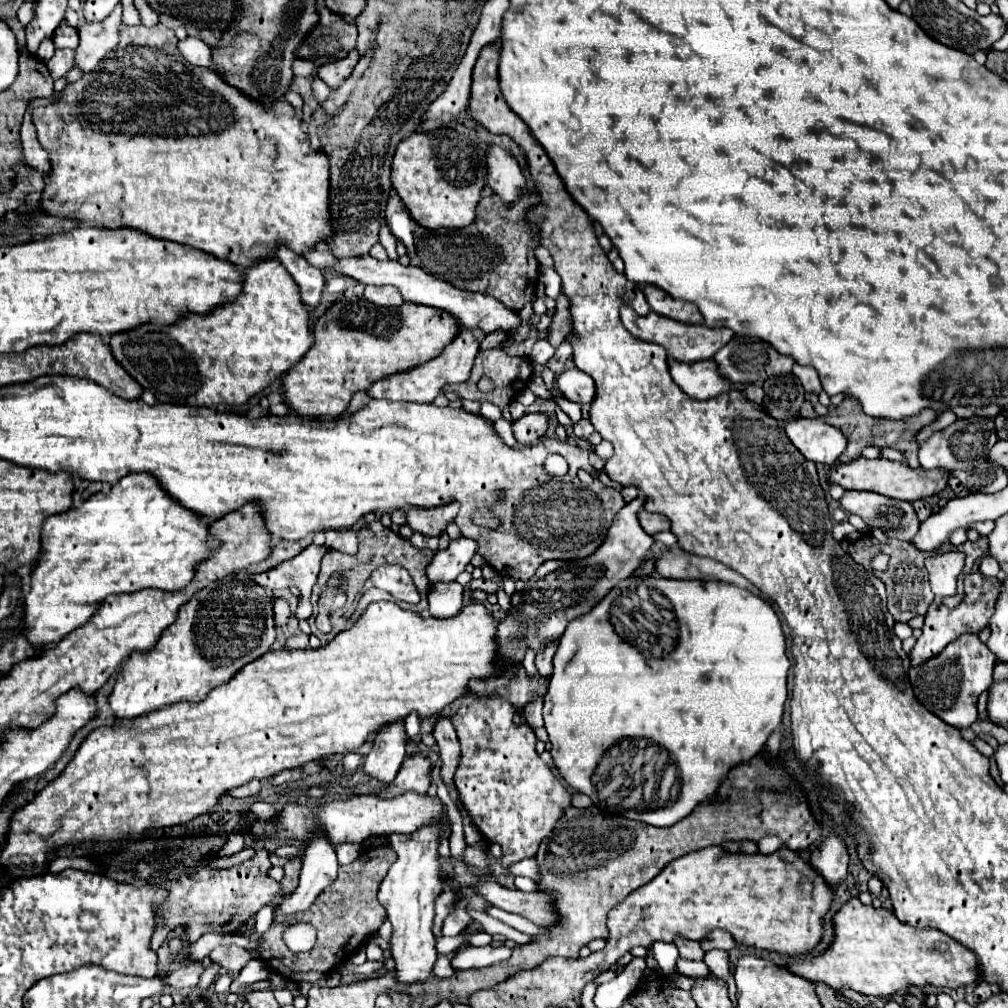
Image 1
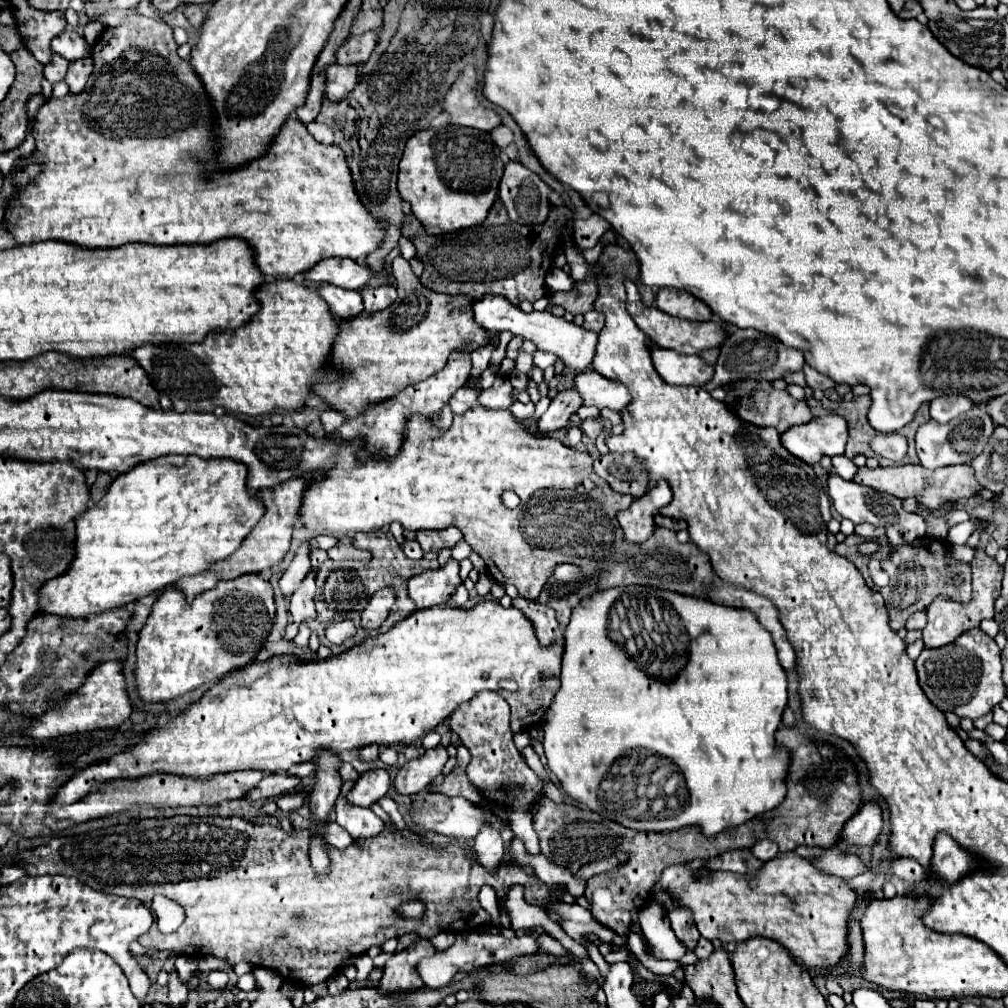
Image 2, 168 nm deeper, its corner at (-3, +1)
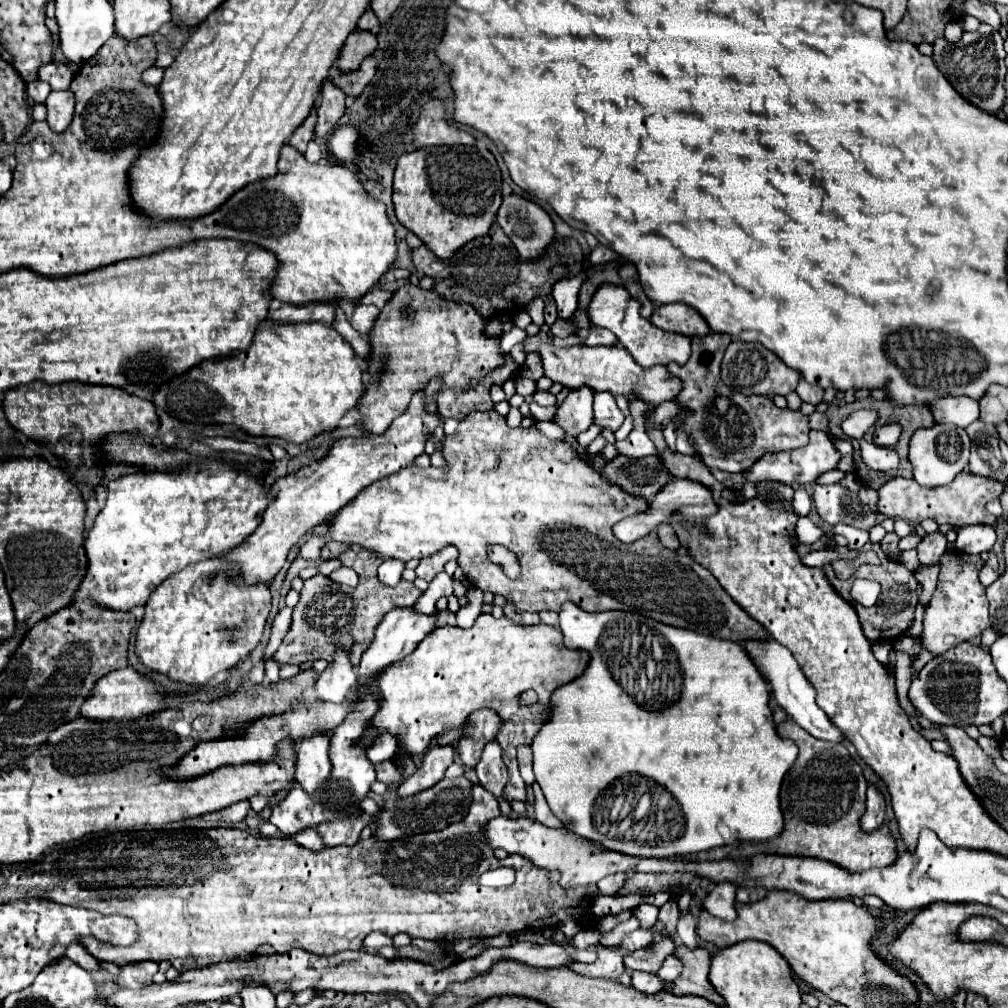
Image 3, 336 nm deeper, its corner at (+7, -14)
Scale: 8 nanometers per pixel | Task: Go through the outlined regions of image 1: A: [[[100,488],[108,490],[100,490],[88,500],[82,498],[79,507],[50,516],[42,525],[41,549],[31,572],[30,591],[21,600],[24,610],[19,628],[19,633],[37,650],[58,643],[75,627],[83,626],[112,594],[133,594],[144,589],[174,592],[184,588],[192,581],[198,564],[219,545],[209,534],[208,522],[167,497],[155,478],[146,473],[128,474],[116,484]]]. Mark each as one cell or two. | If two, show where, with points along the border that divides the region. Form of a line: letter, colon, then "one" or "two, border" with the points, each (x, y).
A: one

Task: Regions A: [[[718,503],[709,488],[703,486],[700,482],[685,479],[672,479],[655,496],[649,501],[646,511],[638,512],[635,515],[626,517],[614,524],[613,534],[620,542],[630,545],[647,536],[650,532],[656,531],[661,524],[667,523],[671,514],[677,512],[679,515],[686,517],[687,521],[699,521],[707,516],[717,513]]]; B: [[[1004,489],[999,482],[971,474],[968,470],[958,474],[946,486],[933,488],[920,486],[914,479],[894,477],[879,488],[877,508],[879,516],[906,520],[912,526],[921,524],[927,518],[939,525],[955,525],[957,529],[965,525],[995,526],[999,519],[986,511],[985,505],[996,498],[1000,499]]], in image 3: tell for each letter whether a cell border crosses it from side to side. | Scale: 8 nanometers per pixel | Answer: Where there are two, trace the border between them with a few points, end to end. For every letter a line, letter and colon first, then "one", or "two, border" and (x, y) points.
A: one
B: one

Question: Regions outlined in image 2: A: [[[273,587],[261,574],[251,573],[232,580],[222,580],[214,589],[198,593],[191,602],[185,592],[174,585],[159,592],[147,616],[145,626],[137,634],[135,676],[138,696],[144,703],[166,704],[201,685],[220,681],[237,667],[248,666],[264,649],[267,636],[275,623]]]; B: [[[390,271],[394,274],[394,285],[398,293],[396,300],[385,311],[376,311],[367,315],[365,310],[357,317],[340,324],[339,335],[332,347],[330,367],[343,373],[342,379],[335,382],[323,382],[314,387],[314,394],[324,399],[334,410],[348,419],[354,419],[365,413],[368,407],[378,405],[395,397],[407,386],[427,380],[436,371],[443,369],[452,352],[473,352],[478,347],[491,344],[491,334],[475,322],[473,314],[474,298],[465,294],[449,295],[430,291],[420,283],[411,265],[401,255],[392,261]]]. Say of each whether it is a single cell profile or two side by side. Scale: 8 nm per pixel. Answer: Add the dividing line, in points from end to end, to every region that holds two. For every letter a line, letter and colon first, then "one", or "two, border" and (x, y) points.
A: one
B: one

